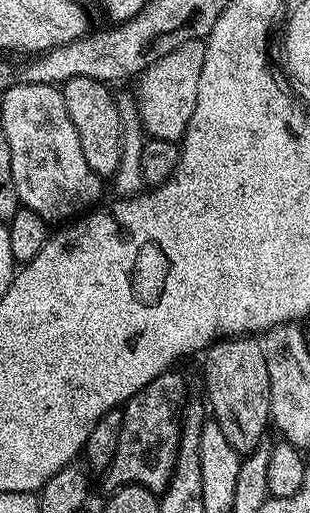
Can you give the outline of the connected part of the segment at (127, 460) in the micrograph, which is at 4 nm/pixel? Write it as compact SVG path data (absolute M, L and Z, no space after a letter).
M167 370L126 401L120 412L114 460L108 466L118 486L137 486L162 494L174 476L178 447L182 444L182 407L186 404L186 380L175 370Z

